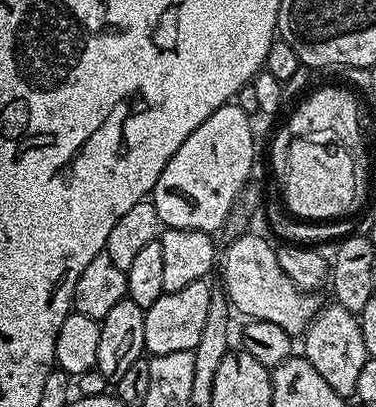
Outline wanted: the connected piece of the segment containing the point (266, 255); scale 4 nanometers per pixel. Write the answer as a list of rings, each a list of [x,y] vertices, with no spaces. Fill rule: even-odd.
[[[244,232],[230,239],[231,243],[227,246],[227,251],[222,251],[221,270],[223,266],[223,282],[222,289],[227,292],[227,301],[231,303],[236,311],[239,310],[251,320],[269,320],[269,324],[277,324],[277,328],[285,328],[285,332],[292,336],[302,335],[307,329],[307,325],[313,320],[316,310],[319,309],[320,299],[315,298],[316,295],[311,292],[304,292],[295,286],[293,280],[289,278],[281,270],[275,255],[276,247],[270,245],[259,234],[251,234],[252,232]]]

